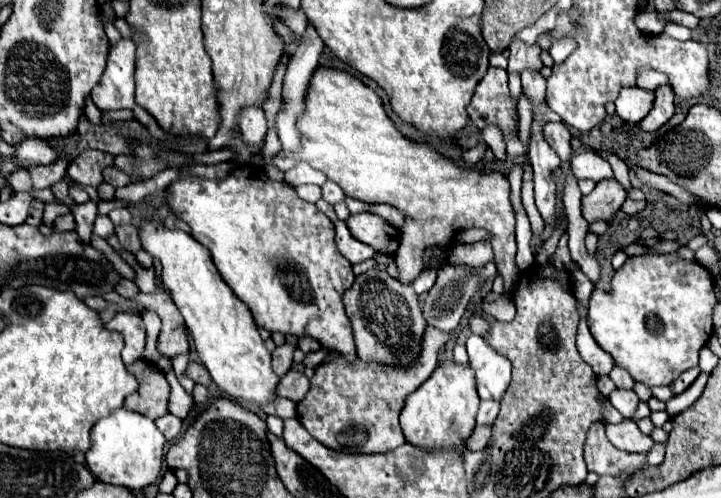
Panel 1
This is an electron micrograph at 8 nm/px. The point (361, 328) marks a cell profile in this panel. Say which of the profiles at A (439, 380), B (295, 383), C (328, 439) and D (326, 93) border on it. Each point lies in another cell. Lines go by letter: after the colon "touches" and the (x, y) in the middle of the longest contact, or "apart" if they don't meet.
A: apart
B: apart
C: touches (397, 364)
D: touches (402, 283)

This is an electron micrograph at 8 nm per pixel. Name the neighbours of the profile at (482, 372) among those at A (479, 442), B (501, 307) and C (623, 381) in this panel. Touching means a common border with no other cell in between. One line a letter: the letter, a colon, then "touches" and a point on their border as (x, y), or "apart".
A: apart
B: apart
C: apart

